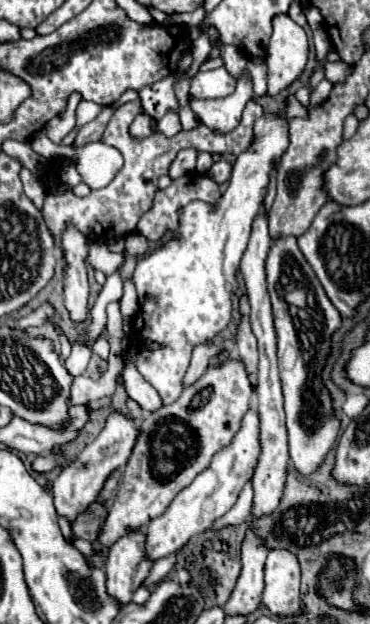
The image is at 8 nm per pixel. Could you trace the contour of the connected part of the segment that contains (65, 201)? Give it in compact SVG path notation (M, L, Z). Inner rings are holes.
M136 99L136 101L120 105L114 111L110 123L106 125L102 143L116 147L124 155L124 167L118 171L118 175L106 187L90 191L90 195L86 195L86 197L68 195L68 191L58 193L58 195L54 195L54 193L46 195L42 215L44 215L44 221L50 229L50 233L54 235L56 245L60 245L60 233L62 233L66 221L72 221L82 233L86 233L94 239L100 239L100 241L118 239L118 237L126 237L126 235L134 233L138 219L152 207L154 193L158 191L158 177L168 173L170 163L176 159L176 153L180 149L194 147L198 151L208 151L208 153L240 155L242 151L246 151L246 147L250 147L250 141L252 141L250 137L254 135L254 129L252 129L254 121L264 115L262 107L254 99L250 99L244 107L240 125L230 133L214 133L210 127L200 123L198 127L194 127L190 131L180 131L174 137L166 137L158 131L156 121L152 119L152 135L144 137L144 139L134 139L130 135L130 123L134 121L136 115L142 115L142 113L144 113L142 103L140 103L140 99Z

